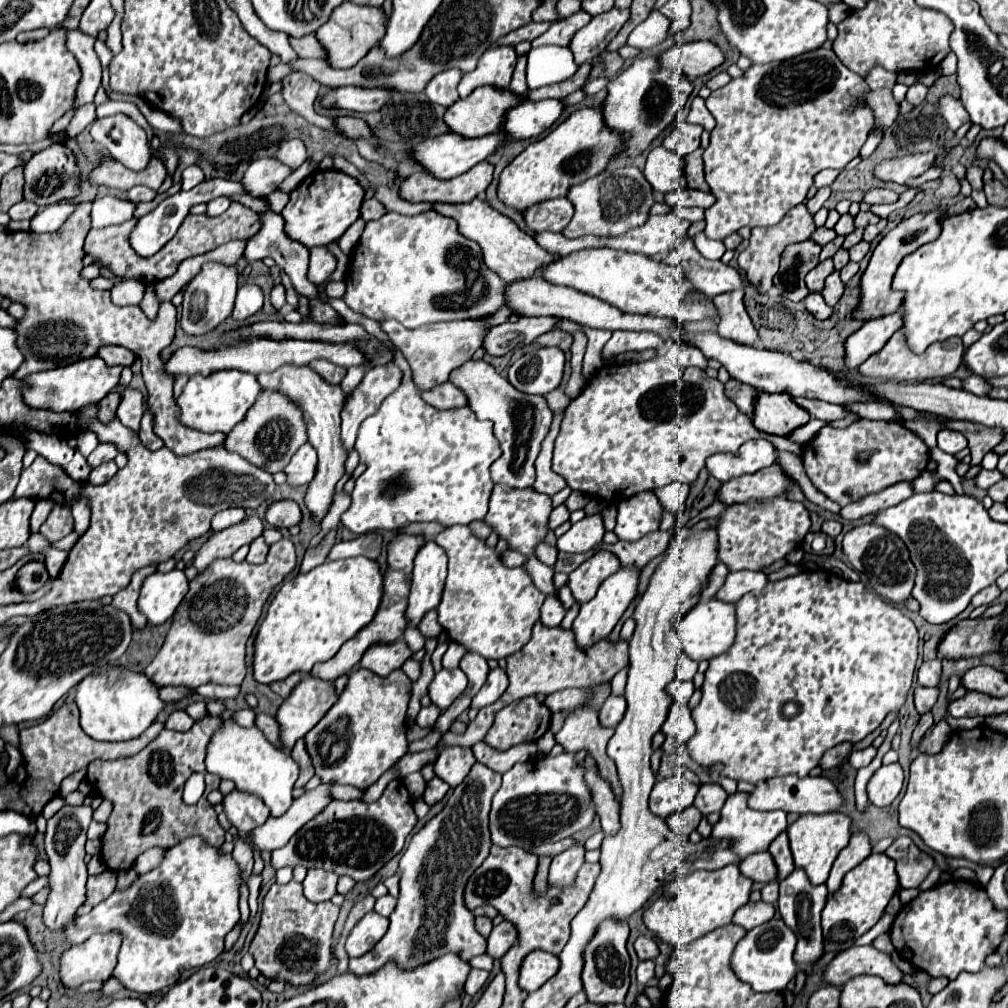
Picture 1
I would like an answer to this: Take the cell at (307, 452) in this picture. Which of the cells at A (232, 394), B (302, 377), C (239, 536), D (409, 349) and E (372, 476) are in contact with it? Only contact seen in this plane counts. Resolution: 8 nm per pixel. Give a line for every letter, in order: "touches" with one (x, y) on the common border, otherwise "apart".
A: apart
B: touches (316, 461)
C: apart
D: apart
E: apart

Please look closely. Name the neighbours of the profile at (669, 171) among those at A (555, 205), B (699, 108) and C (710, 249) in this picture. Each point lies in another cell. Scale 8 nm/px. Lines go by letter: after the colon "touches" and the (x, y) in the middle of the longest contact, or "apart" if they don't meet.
A: apart
B: apart
C: apart

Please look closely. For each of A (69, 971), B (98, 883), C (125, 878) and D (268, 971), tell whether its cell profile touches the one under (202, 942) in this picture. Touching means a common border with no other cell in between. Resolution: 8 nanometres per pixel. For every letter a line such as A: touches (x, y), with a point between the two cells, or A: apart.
A: touches (104, 933)
B: touches (97, 904)
C: touches (130, 884)
D: apart

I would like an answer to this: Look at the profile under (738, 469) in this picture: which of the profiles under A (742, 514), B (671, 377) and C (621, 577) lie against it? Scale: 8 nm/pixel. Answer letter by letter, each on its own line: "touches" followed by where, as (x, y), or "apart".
A: apart
B: touches (740, 446)
C: apart

